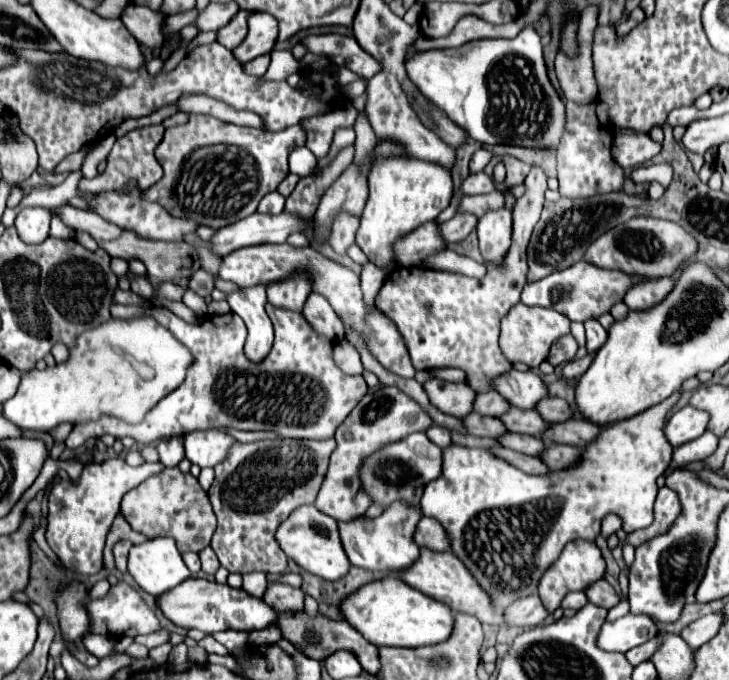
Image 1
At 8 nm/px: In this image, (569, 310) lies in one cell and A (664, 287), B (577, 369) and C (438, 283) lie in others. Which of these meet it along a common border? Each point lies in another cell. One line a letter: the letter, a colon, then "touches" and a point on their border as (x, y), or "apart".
A: touches (632, 286)
B: apart
C: touches (521, 291)

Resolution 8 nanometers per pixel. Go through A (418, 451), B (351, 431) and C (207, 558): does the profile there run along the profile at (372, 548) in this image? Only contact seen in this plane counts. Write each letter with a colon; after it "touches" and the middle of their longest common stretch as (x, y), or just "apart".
A: touches (402, 499)
B: touches (351, 519)
C: apart

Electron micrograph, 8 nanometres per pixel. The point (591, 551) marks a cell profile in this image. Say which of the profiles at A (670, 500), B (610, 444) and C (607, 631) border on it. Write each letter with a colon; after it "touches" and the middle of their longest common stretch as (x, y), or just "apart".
A: apart
B: touches (559, 556)
C: apart

